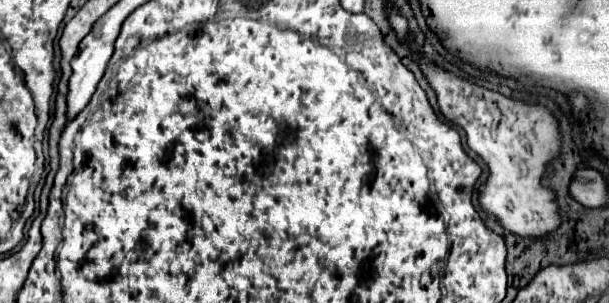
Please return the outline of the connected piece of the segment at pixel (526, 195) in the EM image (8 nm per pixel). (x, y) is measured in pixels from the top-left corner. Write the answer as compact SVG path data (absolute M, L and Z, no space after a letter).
M419 62L419 66L437 92L441 114L467 132L469 148L477 152L491 170L479 196L485 212L497 216L505 230L519 236L545 236L553 232L561 224L559 208L551 188L543 188L539 182L545 164L559 154L561 136L553 114L543 106L523 104L475 86L439 66L427 66L425 62Z

